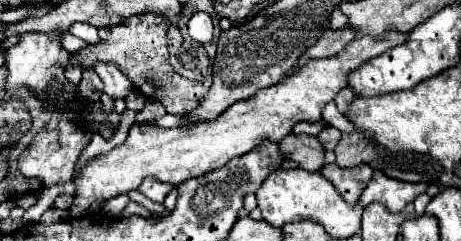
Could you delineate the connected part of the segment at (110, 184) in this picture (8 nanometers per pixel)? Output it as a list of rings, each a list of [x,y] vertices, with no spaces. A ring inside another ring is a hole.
[[[389,32],[383,38],[357,36],[345,50],[341,50],[333,58],[311,60],[285,82],[275,84],[271,88],[259,90],[249,100],[239,100],[231,104],[219,118],[213,122],[195,122],[179,128],[159,128],[151,124],[133,124],[127,140],[121,146],[115,146],[111,152],[95,156],[89,160],[73,180],[75,194],[70,210],[83,212],[93,202],[105,202],[119,194],[127,194],[137,190],[143,178],[155,178],[159,182],[177,186],[185,180],[199,178],[213,170],[223,168],[231,158],[239,158],[251,152],[259,142],[271,140],[281,142],[287,136],[295,122],[321,122],[321,110],[327,102],[335,98],[335,94],[347,86],[347,74],[361,66],[363,62],[383,54],[385,50],[405,42],[405,34]]]

